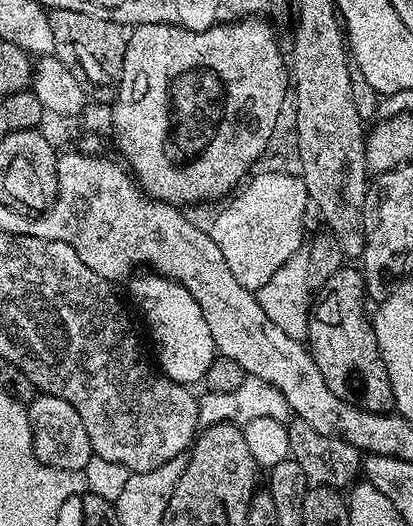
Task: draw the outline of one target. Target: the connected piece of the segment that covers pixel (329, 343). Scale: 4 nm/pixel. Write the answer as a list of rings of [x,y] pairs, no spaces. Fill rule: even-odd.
[[[349,267],[335,270],[316,289],[309,313],[307,347],[331,394],[368,412],[387,412],[394,407],[393,391],[367,312],[365,316],[365,278],[358,269],[356,272]]]

